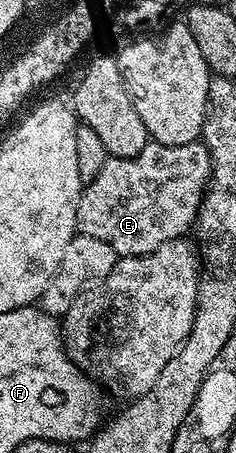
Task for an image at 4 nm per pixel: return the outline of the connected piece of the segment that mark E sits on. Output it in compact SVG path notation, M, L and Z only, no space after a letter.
M150 140L138 156L109 157L102 172L81 189L77 231L94 236L94 240L106 240L120 258L154 252L154 248L189 233L211 176L212 157L203 141L167 146Z

